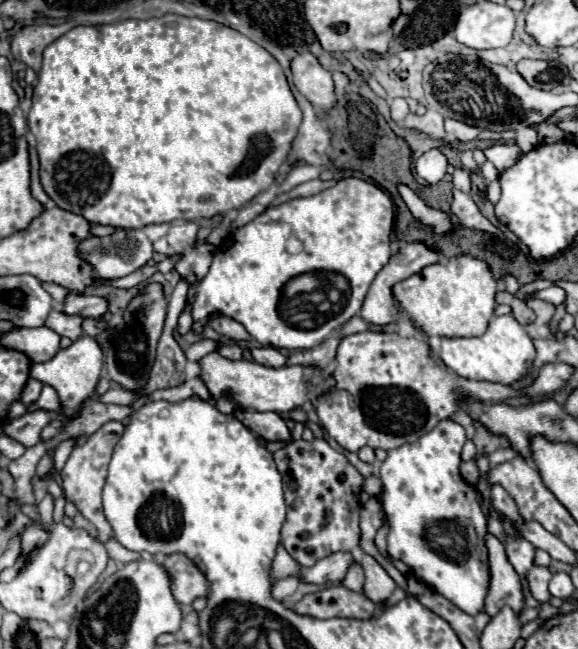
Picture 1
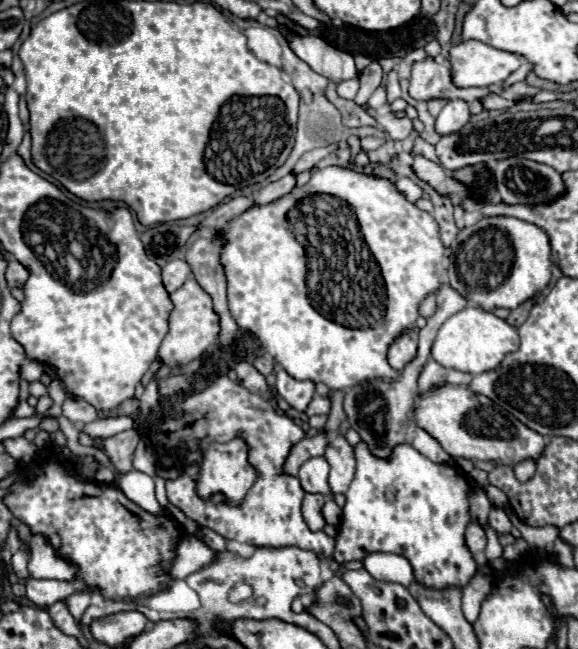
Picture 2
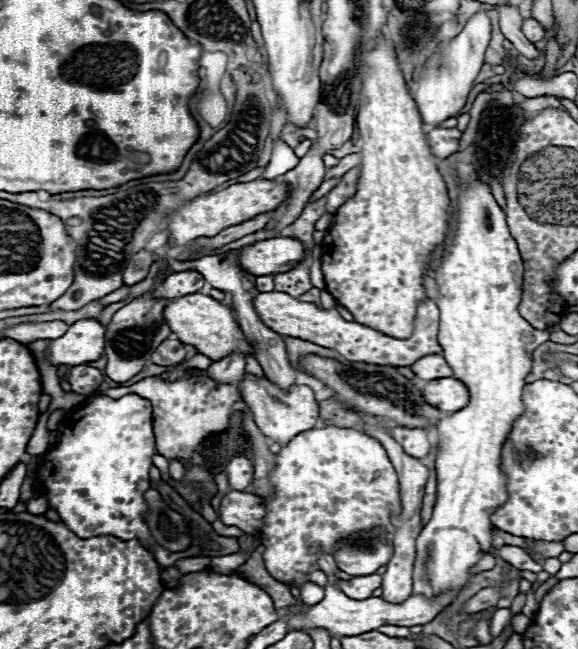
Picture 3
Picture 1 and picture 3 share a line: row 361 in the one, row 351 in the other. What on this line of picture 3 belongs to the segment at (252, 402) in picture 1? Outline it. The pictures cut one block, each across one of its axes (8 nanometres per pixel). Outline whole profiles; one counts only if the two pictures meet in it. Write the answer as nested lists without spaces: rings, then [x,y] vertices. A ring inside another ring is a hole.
[[[196,292],[196,294],[188,294],[172,300],[164,308],[164,320],[182,344],[192,344],[200,354],[212,360],[220,360],[232,352],[240,352],[240,354],[252,352],[252,346],[246,342],[242,330],[234,322],[232,310],[206,294]]]

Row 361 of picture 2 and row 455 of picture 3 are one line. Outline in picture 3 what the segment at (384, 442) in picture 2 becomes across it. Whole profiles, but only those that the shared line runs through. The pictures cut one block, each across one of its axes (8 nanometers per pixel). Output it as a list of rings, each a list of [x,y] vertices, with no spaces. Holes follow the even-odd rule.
[[[396,426],[390,430],[390,434],[400,442],[400,446],[416,458],[426,458],[428,452],[432,450],[432,444],[428,440],[428,432],[424,428],[406,428],[406,426]]]

